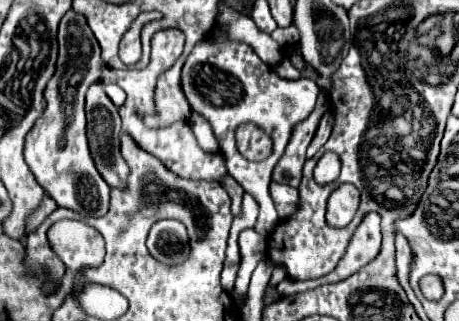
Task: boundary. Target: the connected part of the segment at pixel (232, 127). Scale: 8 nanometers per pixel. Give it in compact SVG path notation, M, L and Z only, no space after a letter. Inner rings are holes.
M213 25L209 37L201 39L185 59L181 87L183 87L183 93L187 95L191 111L201 115L213 127L213 133L219 141L219 149L225 157L227 173L243 187L245 193L249 193L257 201L259 217L253 229L259 235L269 237L279 221L269 195L271 173L275 163L283 155L283 149L291 137L293 125L305 119L315 109L317 97L321 93L319 85L309 79L299 79L299 81L279 79L271 71L271 67L263 63L247 43L229 39L223 25ZM243 123L255 123L259 129L263 129L271 137L273 151L267 159L249 161L237 151L235 131Z

